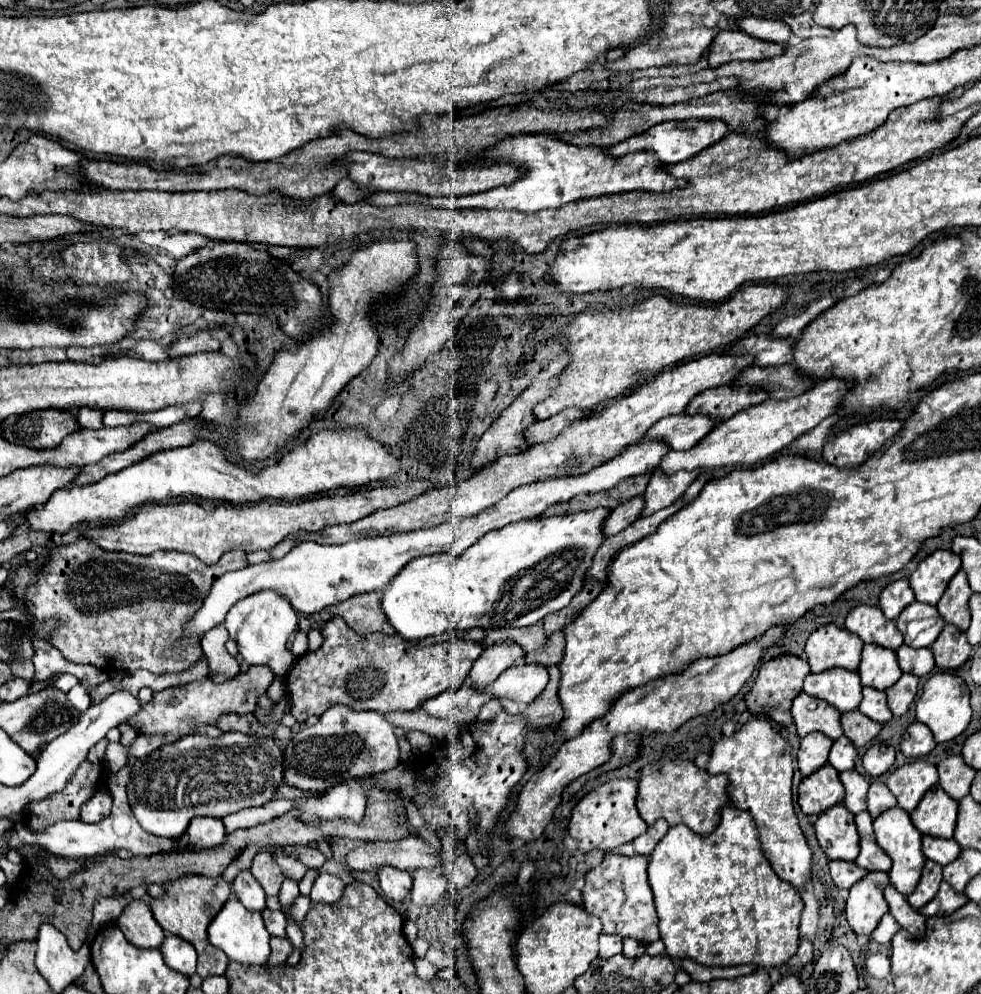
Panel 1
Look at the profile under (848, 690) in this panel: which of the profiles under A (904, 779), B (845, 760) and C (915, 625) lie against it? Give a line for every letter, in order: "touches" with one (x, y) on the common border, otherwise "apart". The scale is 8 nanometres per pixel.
A: apart
B: apart
C: apart

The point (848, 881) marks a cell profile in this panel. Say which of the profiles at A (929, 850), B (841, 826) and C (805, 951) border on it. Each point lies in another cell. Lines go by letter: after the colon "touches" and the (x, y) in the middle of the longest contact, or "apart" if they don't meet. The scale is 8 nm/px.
A: apart
B: touches (842, 860)
C: apart

